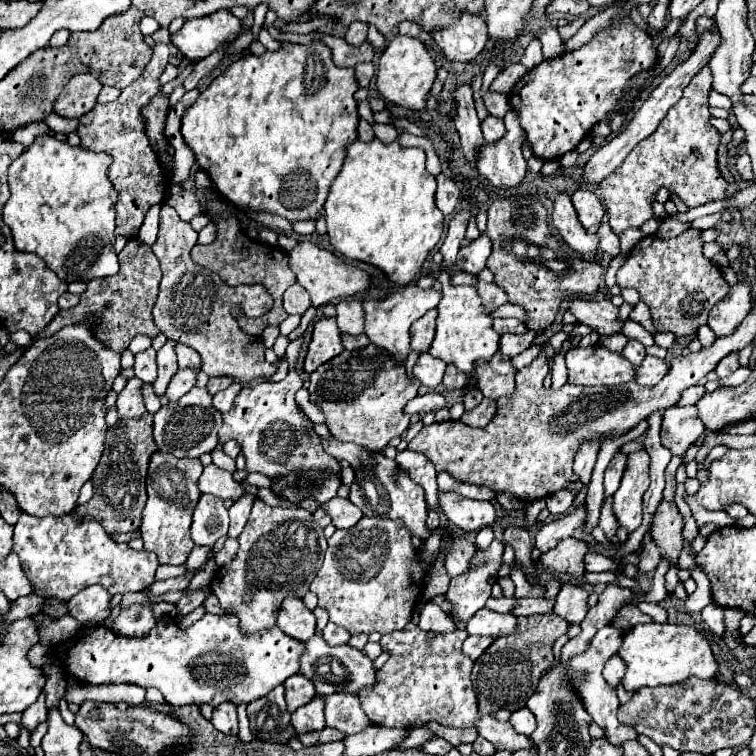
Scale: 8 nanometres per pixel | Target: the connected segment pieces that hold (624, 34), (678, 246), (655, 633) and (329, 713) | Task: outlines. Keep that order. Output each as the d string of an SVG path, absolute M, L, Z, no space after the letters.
M622 17L612 19L608 29L596 33L574 53L546 59L530 69L514 85L510 105L520 115L534 155L552 161L576 149L598 121L612 115L618 97L624 97L632 89L632 79L646 67L654 69L656 63L658 51L654 49L652 37L634 25L630 17Z
M686 231L674 239L644 237L618 269L616 281L620 287L632 287L640 293L640 301L650 307L656 331L670 331L676 337L694 335L700 325L706 325L710 309L730 291L720 269L702 255L700 231Z
M672 623L636 625L634 629L626 631L618 655L626 663L626 673L622 679L622 687L626 691L640 687L670 685L684 681L686 677L710 679L718 671L708 639L688 625L672 625Z
M350 693L326 695L324 703L326 703L326 707L324 707L326 725L342 731L344 735L360 733L362 729L366 729L370 725L370 719L366 717L366 713L362 711L362 707L358 703L358 697L350 695Z

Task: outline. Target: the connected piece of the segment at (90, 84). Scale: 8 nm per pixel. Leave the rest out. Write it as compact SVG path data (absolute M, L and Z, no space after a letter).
M92 73L74 75L54 101L52 111L60 117L82 117L96 105L100 89L102 83Z

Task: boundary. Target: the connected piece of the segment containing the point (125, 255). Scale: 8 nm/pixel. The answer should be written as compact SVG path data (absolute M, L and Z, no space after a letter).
M130 239L126 243L126 247L118 253L118 259L120 259L120 273L116 273L112 277L92 279L86 289L86 293L92 297L80 295L80 303L76 307L60 309L58 317L54 317L54 321L42 333L32 335L32 343L42 337L50 337L50 335L58 333L58 329L62 329L66 325L84 323L90 317L94 317L94 325L92 325L94 337L98 337L106 347L110 347L118 353L122 353L130 345L130 341L140 333L148 335L148 337L156 337L160 331L152 321L152 305L156 301L158 285L160 285L160 277L162 277L160 263L154 257L154 253L150 251L150 247L140 243L138 239Z

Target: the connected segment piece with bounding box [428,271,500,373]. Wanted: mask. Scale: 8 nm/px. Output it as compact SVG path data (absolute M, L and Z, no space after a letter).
M448 271L438 273L438 281L442 283L442 301L438 303L438 325L436 337L430 345L430 355L442 359L444 363L454 363L460 371L470 373L474 369L476 359L492 359L492 355L500 347L500 335L492 329L492 317L484 311L482 299L478 297L476 287L450 285Z

